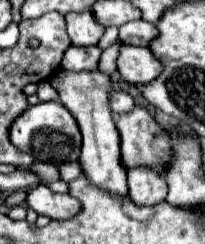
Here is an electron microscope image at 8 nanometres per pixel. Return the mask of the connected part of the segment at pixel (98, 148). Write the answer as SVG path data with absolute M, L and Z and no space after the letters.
M60 70L58 76L52 80L52 86L58 90L60 102L72 112L82 130L84 136L80 154L82 174L88 178L90 184L108 192L110 196L126 196L128 184L126 184L126 170L120 166L120 136L110 108L112 78L100 70L82 70L82 72Z

